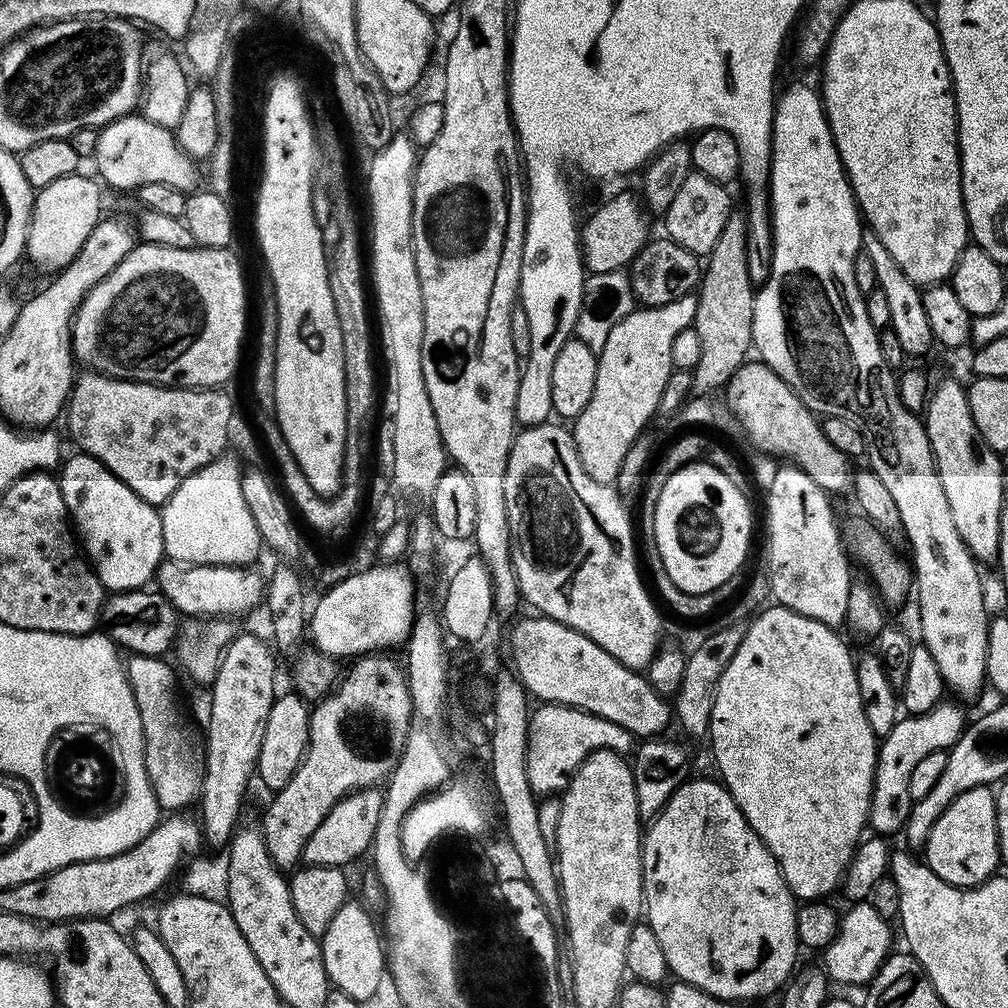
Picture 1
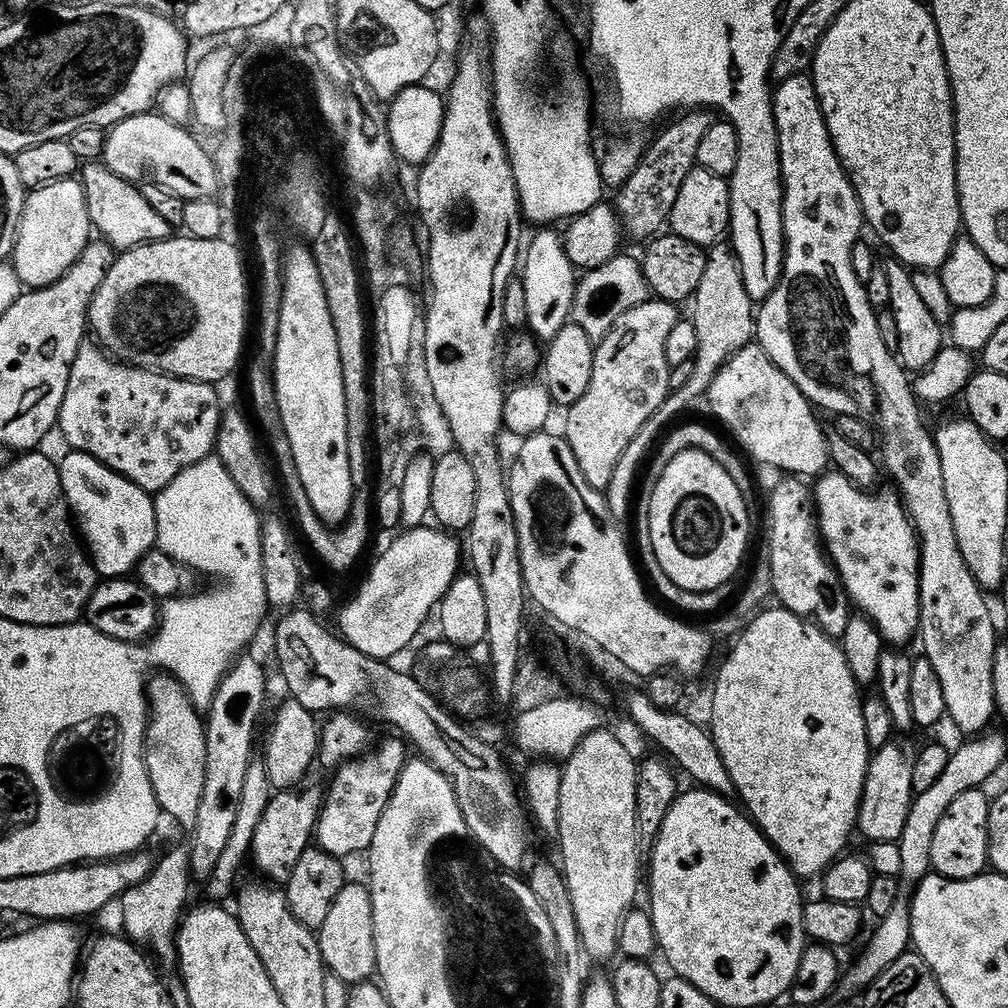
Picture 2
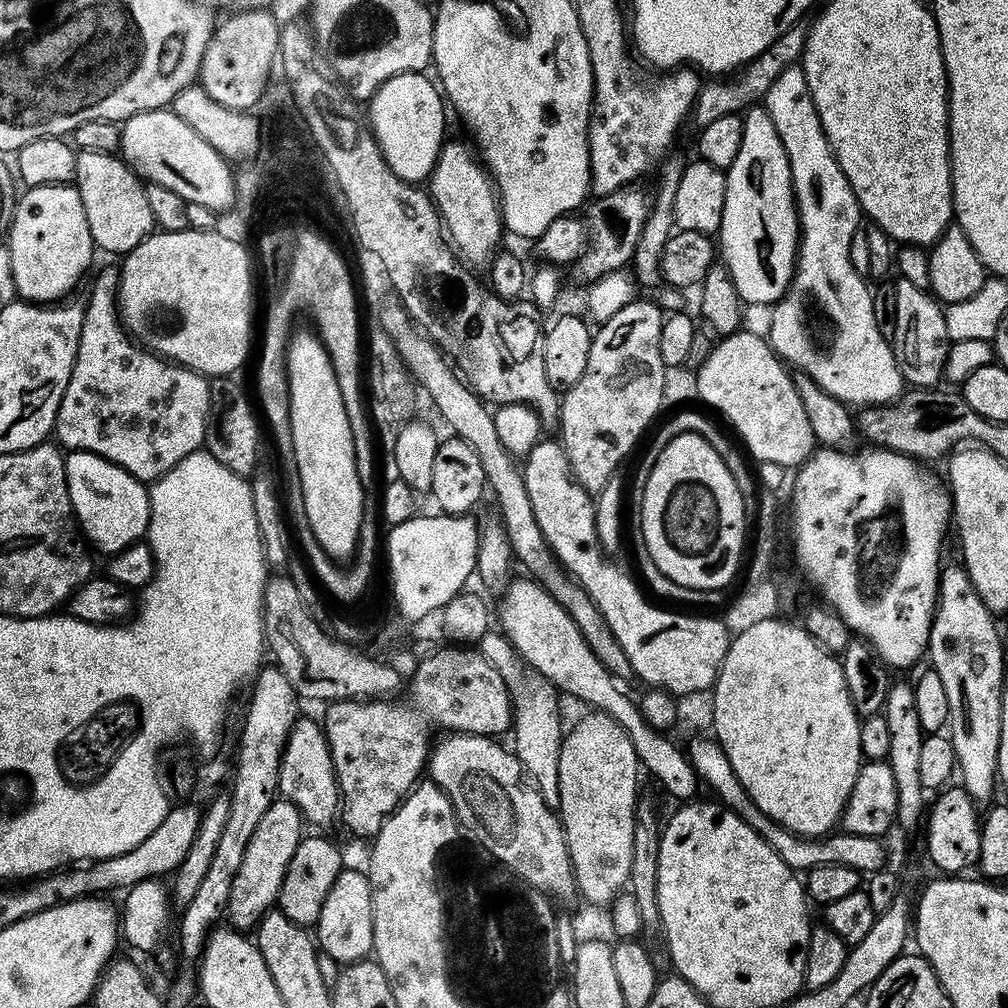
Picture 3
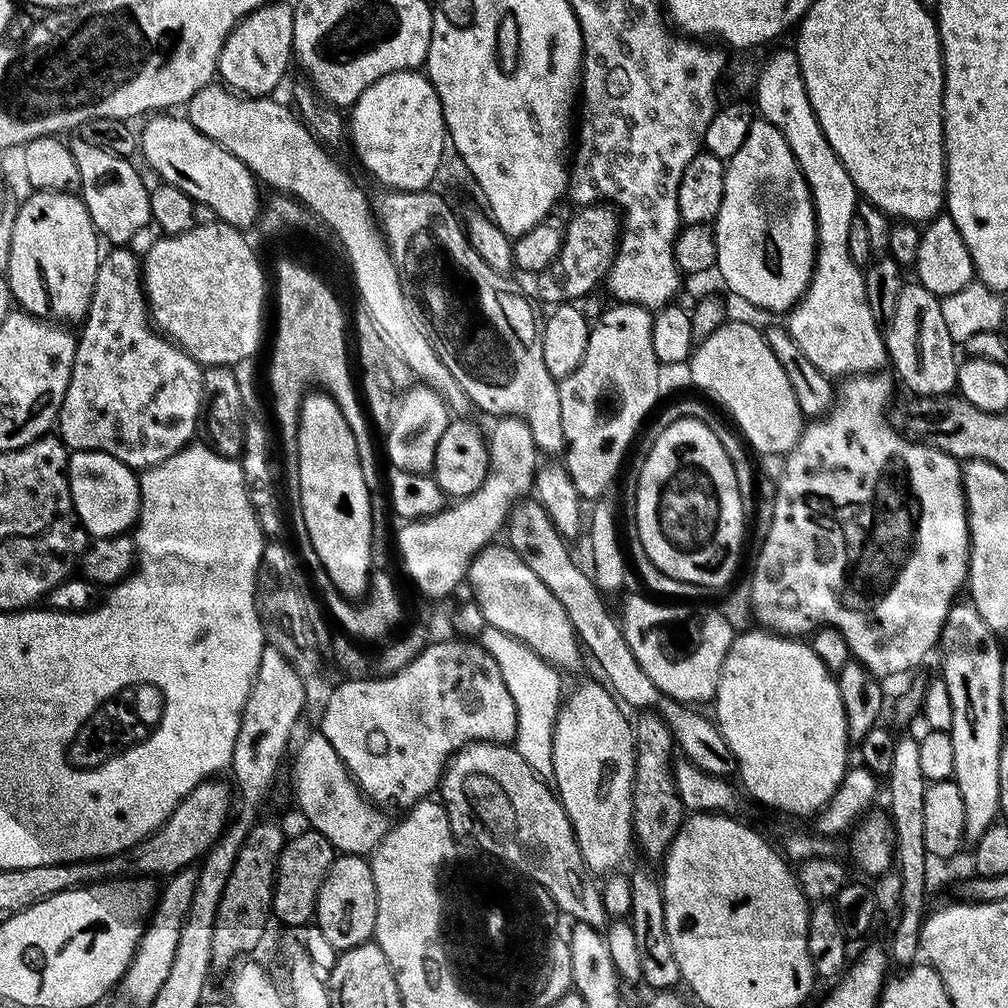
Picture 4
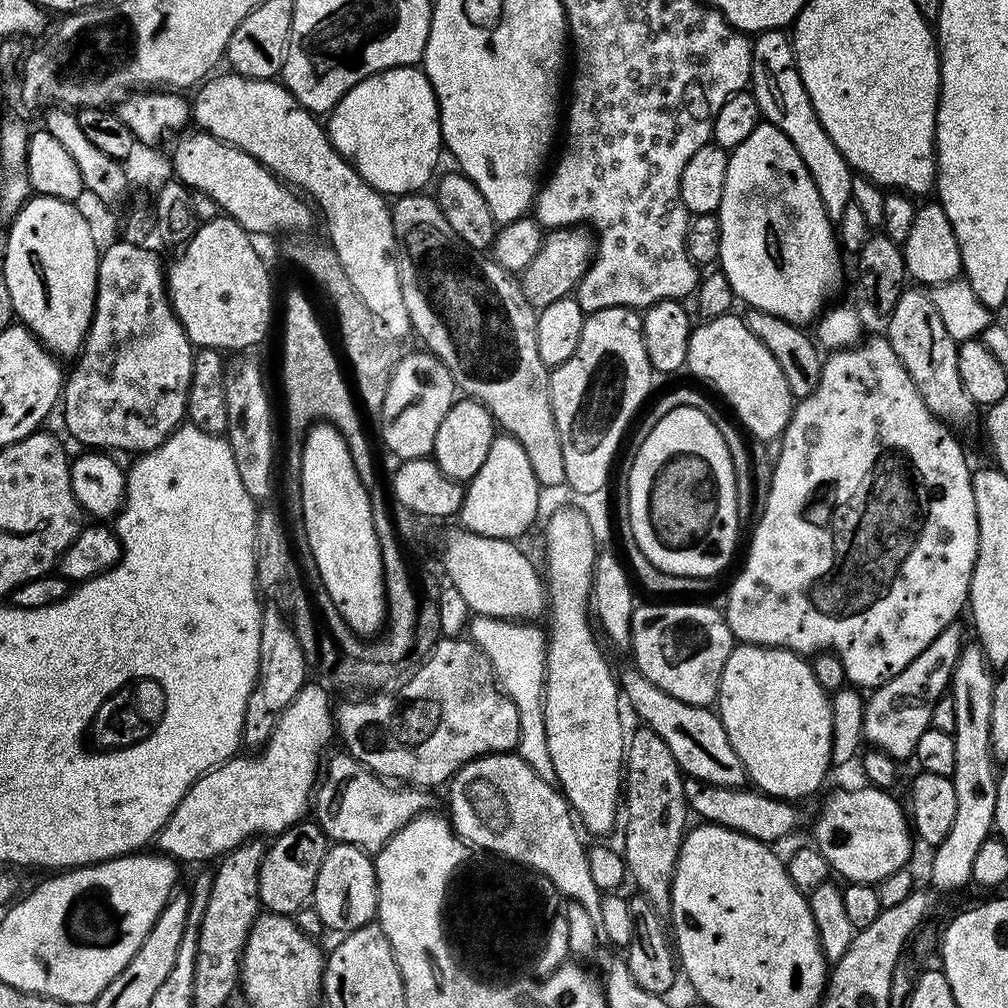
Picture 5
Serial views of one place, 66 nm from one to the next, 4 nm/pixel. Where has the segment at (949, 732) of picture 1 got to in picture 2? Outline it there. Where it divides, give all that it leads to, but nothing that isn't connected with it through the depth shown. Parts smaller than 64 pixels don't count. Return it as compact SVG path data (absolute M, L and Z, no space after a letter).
M896 742L886 743L869 755L864 789L862 790L862 798L858 806L858 814L856 815L856 828L858 832L865 836L866 841L876 841L878 843L899 841L902 834L902 826L906 826L906 814L908 813L908 808L912 805L912 797L914 795L912 790L912 762L913 757L911 755L907 756L896 745Z

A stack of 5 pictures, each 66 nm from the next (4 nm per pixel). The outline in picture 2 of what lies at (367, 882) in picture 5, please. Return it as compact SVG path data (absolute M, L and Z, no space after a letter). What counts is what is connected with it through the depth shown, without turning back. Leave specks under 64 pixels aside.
M348 882L342 890L338 890L338 898L334 898L330 914L326 914L326 922L322 922L318 930L318 939L325 969L338 974L345 984L351 986L367 981L375 973L372 903L363 883Z

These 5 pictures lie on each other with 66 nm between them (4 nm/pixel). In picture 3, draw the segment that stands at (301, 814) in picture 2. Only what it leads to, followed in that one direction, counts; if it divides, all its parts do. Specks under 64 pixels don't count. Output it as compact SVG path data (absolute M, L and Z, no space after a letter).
M273 800L270 810L262 814L258 827L246 846L246 855L238 866L238 874L234 874L234 886L230 886L226 920L231 927L237 930L255 929L260 919L277 907L282 882L286 878L286 866L290 866L294 850L298 850L302 833L305 831L303 828L306 828L305 821L289 800Z

